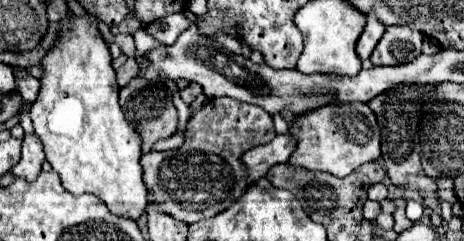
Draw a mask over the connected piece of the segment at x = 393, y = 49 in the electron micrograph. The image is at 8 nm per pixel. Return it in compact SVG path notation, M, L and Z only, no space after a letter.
M408 26L386 28L382 40L370 56L370 62L374 66L408 64L422 54L422 40L424 36Z

